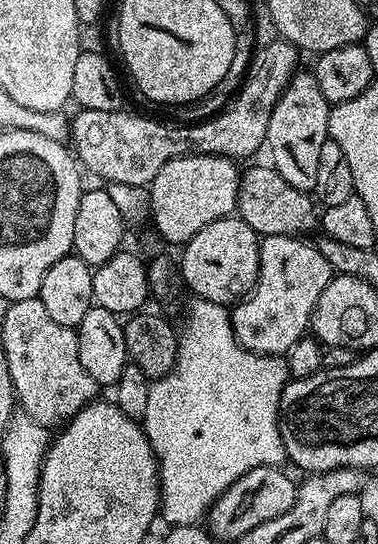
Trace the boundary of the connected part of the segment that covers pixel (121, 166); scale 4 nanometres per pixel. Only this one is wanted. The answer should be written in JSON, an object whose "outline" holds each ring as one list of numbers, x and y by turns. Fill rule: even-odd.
{"outline":[[275,38,272,44,264,46,260,56,258,53,239,91,223,111,184,128,174,128,128,110,106,112,84,108,76,111,76,116,72,115,69,120,70,147,78,163,86,171,88,168,93,175,100,176,103,179,100,181,134,188,150,186,161,166,178,156,230,156,236,162,242,161,242,156,251,156,264,147,271,111,300,67,299,56,300,49,294,44]]}

